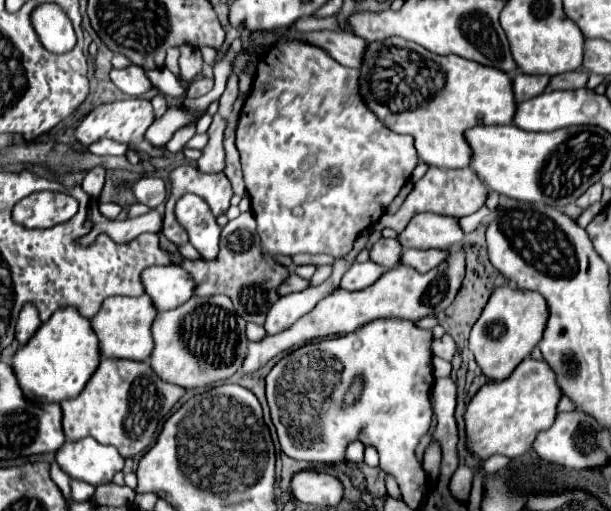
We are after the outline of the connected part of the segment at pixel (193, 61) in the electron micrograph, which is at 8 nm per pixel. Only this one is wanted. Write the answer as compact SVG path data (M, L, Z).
M183 44L181 48L181 58L179 58L179 80L191 82L197 78L197 74L203 68L203 58L197 48L191 48L189 44Z

